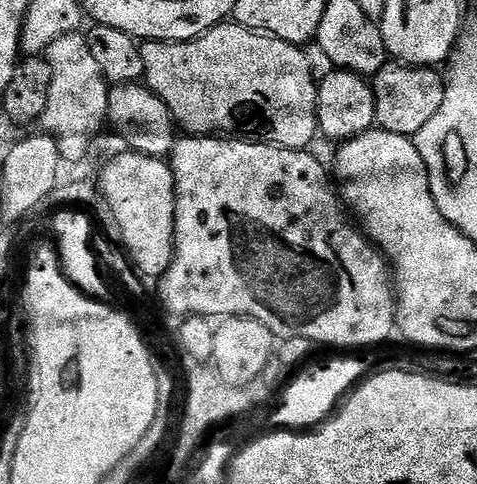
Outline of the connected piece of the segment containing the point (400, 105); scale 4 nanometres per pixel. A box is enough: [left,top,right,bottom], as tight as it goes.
[373,63,445,136]

